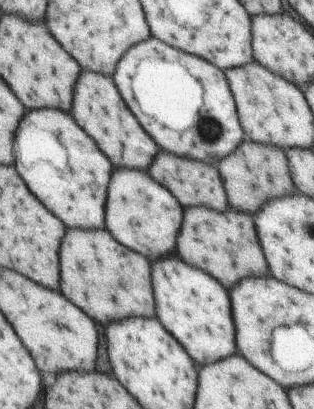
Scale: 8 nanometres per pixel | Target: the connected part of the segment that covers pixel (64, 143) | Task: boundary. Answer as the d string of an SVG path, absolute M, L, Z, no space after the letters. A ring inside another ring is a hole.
M44 108L32 110L20 122L20 134L16 134L16 164L20 174L28 178L28 186L72 226L102 228L106 190L112 174L112 164L98 144L76 124L72 114Z

